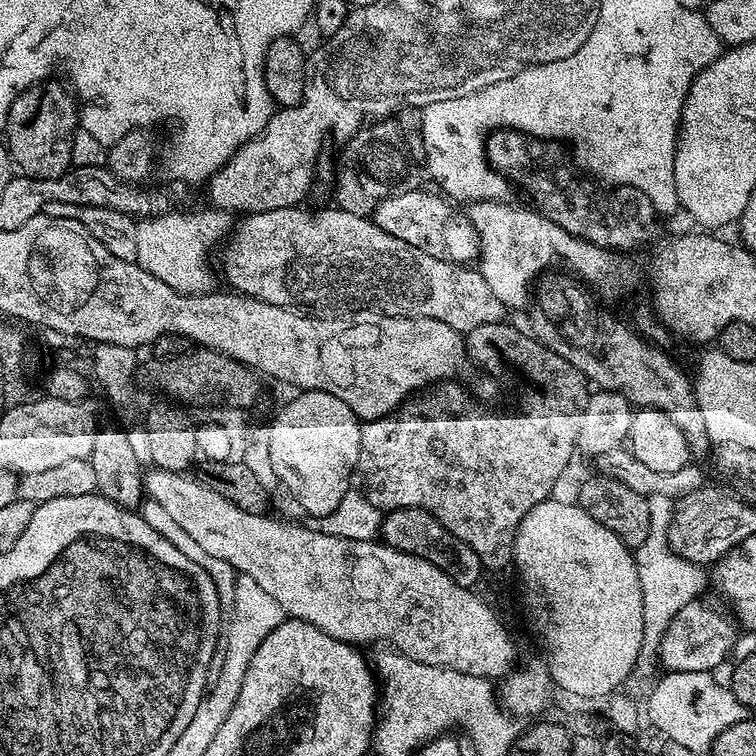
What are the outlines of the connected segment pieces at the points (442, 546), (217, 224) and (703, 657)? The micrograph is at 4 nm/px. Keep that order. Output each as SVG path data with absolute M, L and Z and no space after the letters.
M395 508L393 512L387 513L383 517L379 535L382 537L383 543L389 544L394 550L414 554L418 558L438 566L449 576L455 578L458 586L471 589L477 587L476 583L479 582L480 575L482 575L478 554L474 554L474 550L470 550L470 546L466 546L466 542L462 542L454 534L450 534L450 530L446 530L446 526L442 526L442 522L438 522L438 518L434 518L426 510Z
M205 206L197 212L175 212L153 214L141 219L136 225L138 234L138 254L135 263L142 266L154 278L166 282L179 292L198 294L213 291L212 268L208 265L208 255L216 243L223 241L234 227L231 211Z
M703 599L692 600L674 618L670 618L670 626L666 626L666 634L662 634L658 664L661 669L674 671L712 672L728 656L732 643L736 640L737 625L727 611L719 612L712 604L703 604Z

